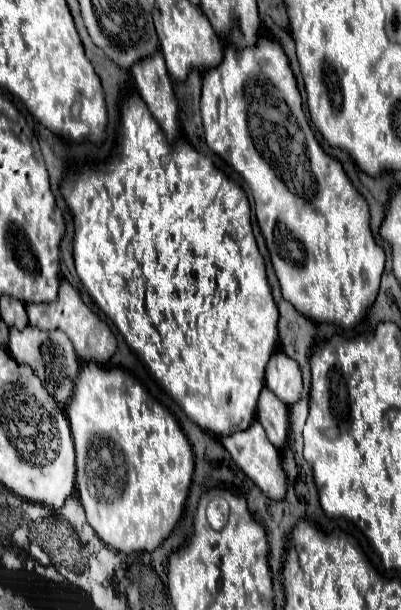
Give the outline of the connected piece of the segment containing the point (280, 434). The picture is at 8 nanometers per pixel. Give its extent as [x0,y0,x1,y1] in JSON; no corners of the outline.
[258,388,290,450]

